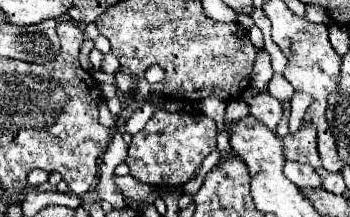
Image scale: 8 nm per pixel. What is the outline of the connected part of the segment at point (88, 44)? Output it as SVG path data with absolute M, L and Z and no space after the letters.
M86 38L84 40L84 44L82 44L82 48L80 48L80 64L82 64L82 68L84 70L88 70L88 72L92 72L94 68L92 68L92 64L90 64L90 60L88 60L88 54L90 54L90 50L94 48L94 44L92 44L92 40L90 38Z

